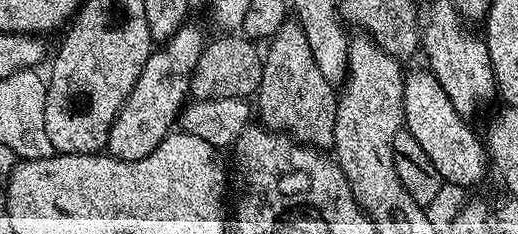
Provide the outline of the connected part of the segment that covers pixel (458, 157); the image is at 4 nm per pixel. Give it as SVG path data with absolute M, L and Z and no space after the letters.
M429 70L409 73L404 86L404 121L405 131L420 142L420 146L428 153L432 166L436 166L436 174L447 185L455 184L458 188L470 188L482 180L488 168L488 152L478 141L478 136L469 128L467 121L452 106L448 94L444 94L444 86Z

